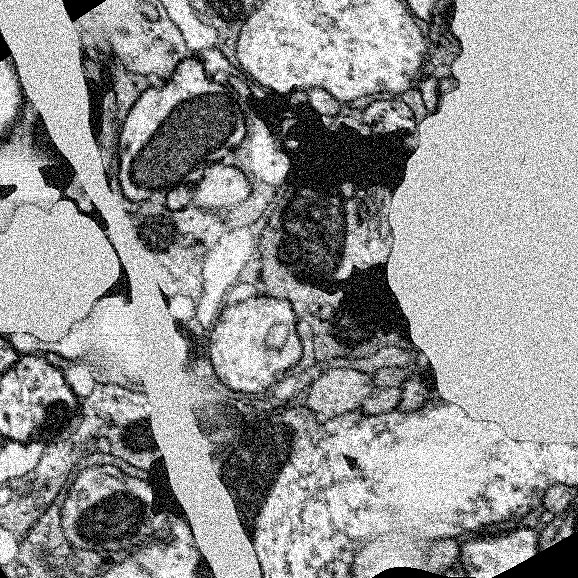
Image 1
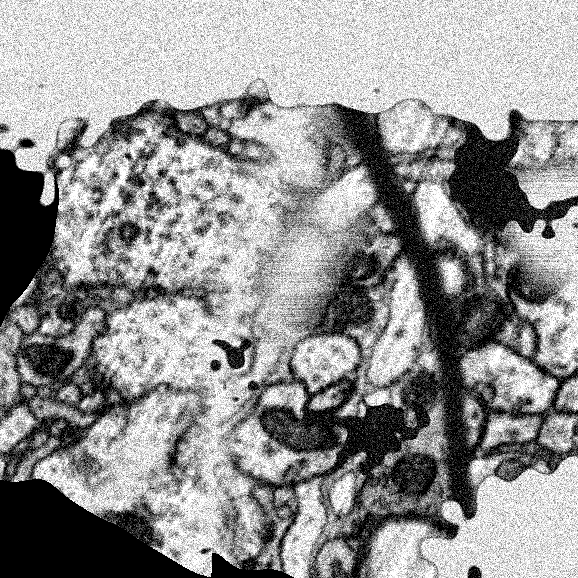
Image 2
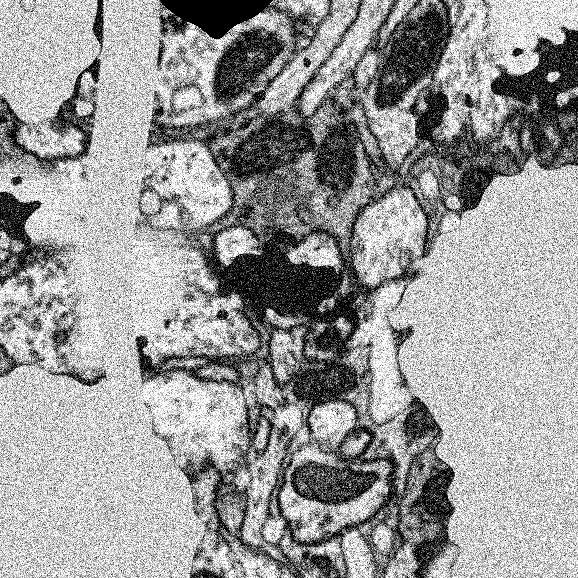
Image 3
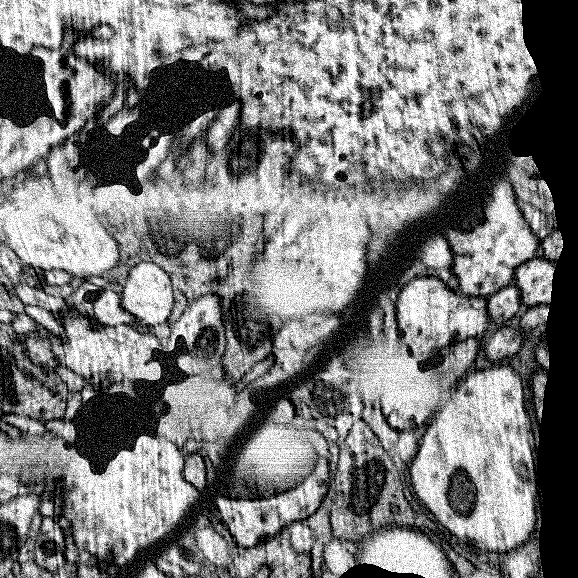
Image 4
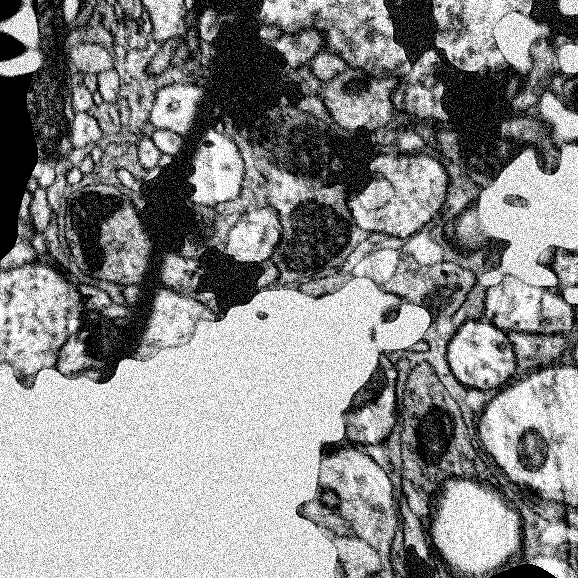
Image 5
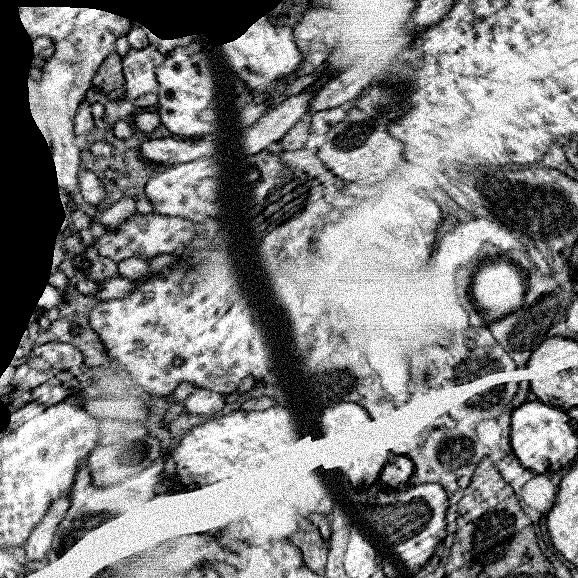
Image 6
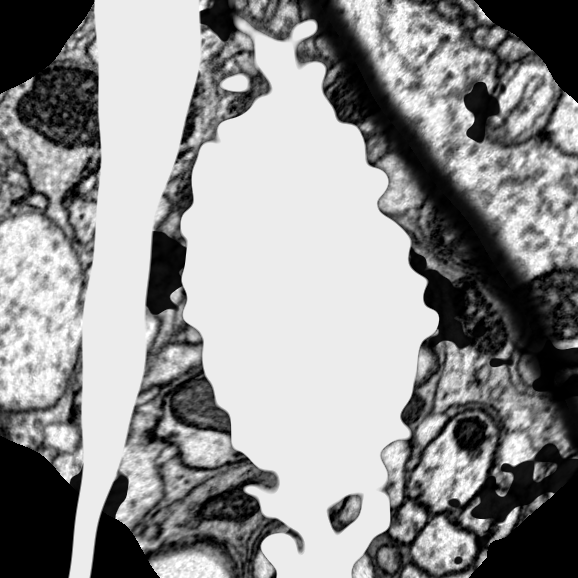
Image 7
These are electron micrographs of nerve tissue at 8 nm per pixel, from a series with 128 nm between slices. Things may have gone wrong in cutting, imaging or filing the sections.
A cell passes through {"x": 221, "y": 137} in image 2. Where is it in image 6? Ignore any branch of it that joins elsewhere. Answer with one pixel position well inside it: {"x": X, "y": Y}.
{"x": 210, "y": 228}

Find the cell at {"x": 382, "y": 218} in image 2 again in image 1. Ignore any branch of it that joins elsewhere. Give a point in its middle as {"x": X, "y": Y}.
{"x": 238, "y": 357}

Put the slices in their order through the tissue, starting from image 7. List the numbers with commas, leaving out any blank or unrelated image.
7, 1, 5, 4, 6, 3, 2

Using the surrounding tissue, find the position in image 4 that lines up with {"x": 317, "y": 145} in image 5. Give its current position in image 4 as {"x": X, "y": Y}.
{"x": 228, "y": 238}

